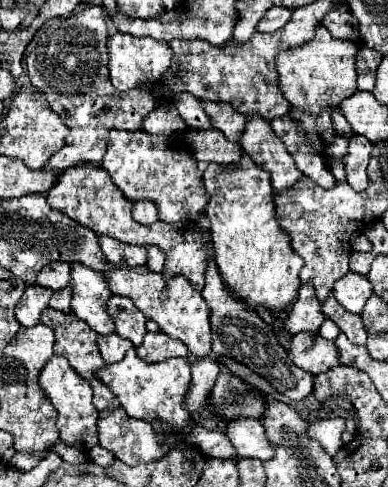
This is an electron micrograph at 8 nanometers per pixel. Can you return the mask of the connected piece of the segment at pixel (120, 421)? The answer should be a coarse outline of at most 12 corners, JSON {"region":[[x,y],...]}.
{"region":[[122,407],[100,411],[100,445],[126,465],[162,459],[174,435]]}

